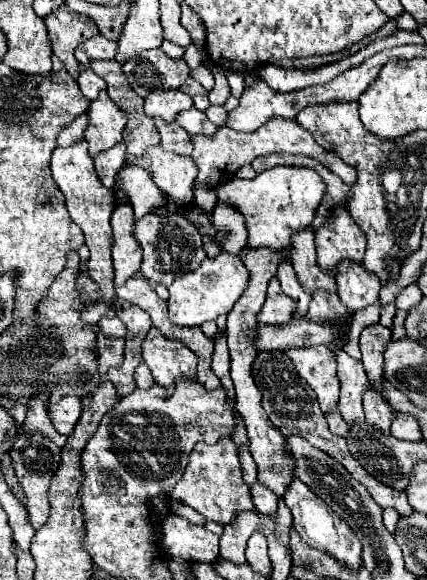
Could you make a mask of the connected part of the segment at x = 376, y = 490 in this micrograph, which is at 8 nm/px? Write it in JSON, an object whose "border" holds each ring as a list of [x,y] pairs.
{"border":[[[259,351],[255,355],[253,367],[251,367],[255,385],[259,387],[259,391],[263,393],[261,405],[267,411],[271,423],[275,427],[279,427],[279,431],[289,437],[289,435],[301,435],[303,439],[307,439],[313,447],[321,449],[323,453],[327,453],[329,457],[333,457],[339,461],[350,475],[362,483],[377,505],[381,507],[395,507],[399,511],[399,515],[407,517],[411,515],[411,505],[407,503],[407,495],[405,493],[395,493],[395,489],[387,489],[387,485],[381,485],[375,477],[369,475],[354,457],[351,457],[347,441],[343,437],[331,435],[327,421],[323,419],[323,413],[319,409],[319,403],[315,401],[315,391],[307,385],[307,381],[303,381],[295,369],[295,365],[291,363],[291,359],[285,353],[271,353],[271,351]]]}

